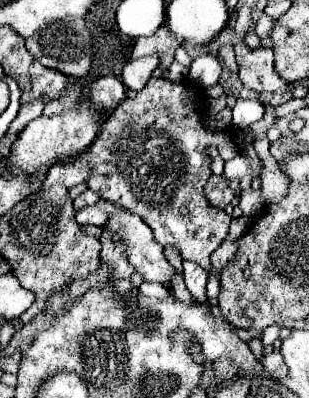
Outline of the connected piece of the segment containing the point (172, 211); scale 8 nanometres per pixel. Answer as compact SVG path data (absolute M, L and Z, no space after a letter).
M151 78L143 90L133 98L125 98L119 108L111 112L111 116L101 122L101 130L95 142L83 152L83 158L91 164L91 176L87 180L87 188L99 194L99 198L113 200L123 208L139 214L155 234L155 240L161 246L173 246L179 250L183 260L193 260L205 270L211 270L211 252L219 248L223 238L227 236L231 216L225 210L213 208L203 188L211 178L211 156L207 154L209 146L217 146L219 156L231 160L239 154L239 146L235 142L235 130L209 130L203 125L203 116L199 111L200 95L204 91L191 82L171 82L167 78Z

